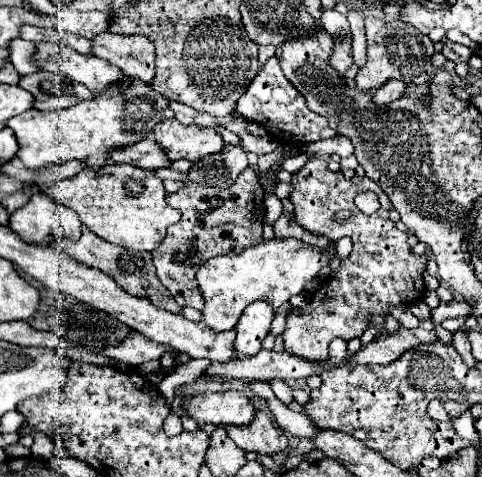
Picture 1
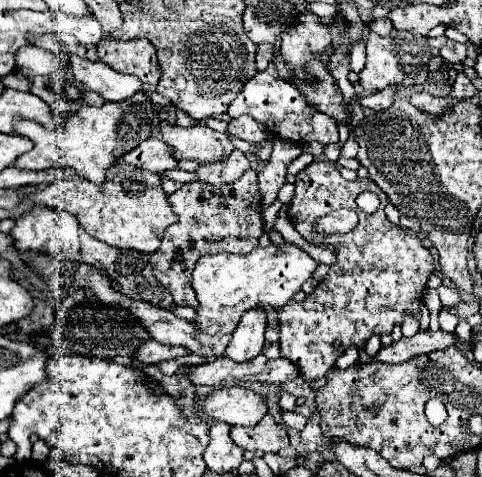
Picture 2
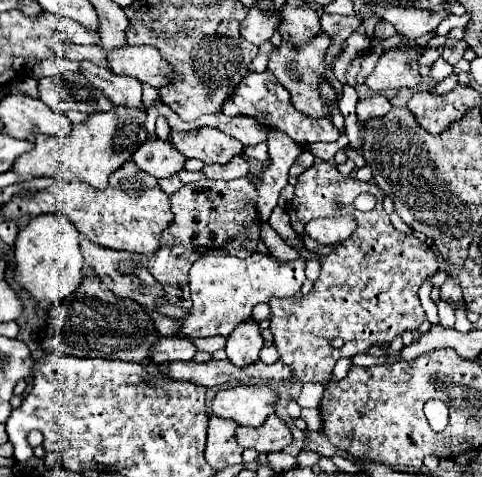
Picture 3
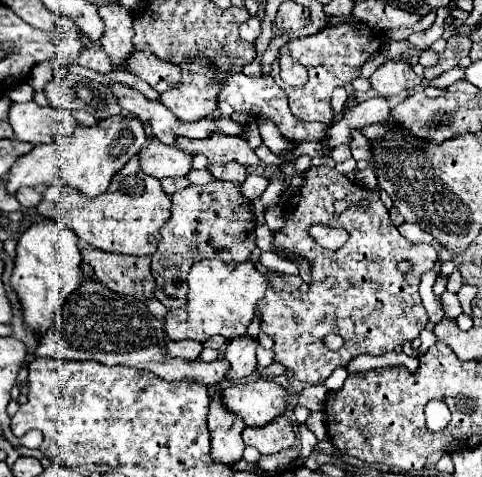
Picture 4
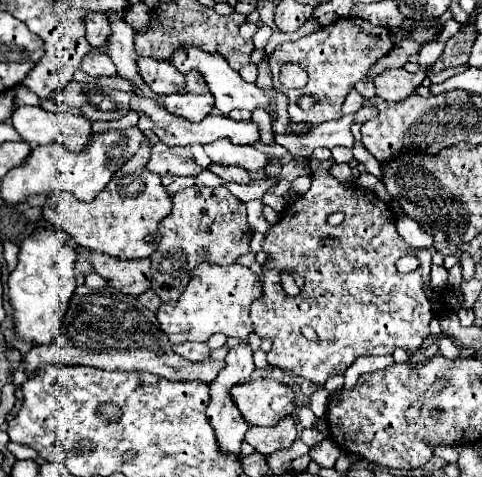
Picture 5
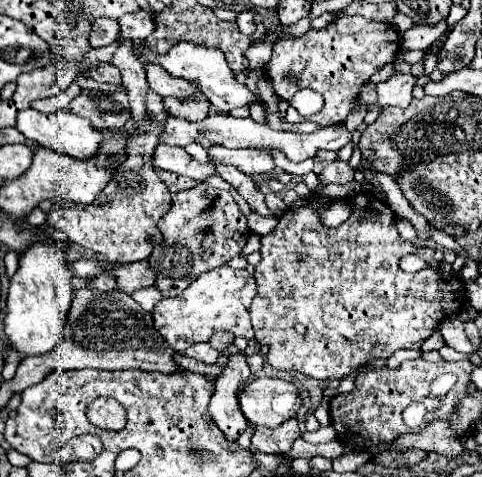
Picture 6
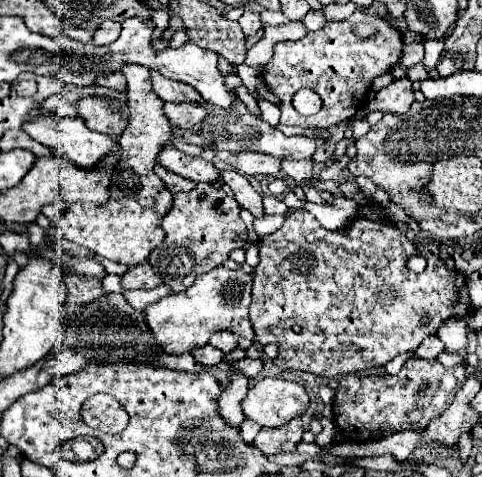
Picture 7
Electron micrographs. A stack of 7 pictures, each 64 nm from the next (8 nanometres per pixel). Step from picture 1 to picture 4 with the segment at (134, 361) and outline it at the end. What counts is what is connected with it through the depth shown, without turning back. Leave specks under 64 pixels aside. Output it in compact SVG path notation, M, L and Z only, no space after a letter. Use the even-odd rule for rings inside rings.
M166 340L166 352L172 358L184 358L184 360L196 360L198 354L202 352L202 344L194 340Z

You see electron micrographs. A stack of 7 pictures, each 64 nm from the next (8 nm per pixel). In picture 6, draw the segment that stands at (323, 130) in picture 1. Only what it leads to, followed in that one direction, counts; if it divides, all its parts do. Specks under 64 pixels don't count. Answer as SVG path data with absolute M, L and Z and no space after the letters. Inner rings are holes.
M182 42L182 44L174 46L166 56L156 56L152 52L146 52L146 60L154 62L154 64L160 64L172 76L184 78L188 82L196 82L202 88L202 94L210 100L210 104L218 112L224 112L226 114L232 108L250 106L250 104L262 104L262 98L258 94L254 94L246 84L240 84L236 80L234 72L228 68L228 62L224 60L224 52L220 52L218 48L204 48L200 44Z

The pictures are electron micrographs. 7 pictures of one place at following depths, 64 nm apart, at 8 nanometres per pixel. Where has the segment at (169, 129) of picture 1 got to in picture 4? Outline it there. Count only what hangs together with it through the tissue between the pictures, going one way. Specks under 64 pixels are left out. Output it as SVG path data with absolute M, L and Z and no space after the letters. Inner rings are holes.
M178 136L174 146L182 152L188 152L190 156L202 154L210 164L228 164L232 160L244 166L260 164L254 150L246 144L246 140L238 136L208 136L208 140L188 140L184 136Z

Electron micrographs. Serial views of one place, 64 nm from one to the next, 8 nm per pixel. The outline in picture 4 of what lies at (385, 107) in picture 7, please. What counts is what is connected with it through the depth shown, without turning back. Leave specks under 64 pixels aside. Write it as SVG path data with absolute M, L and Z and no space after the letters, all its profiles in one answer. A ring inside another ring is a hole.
M398 58L398 60L388 60L386 64L382 64L372 76L370 76L370 84L376 96L382 98L390 98L400 94L402 90L414 88L422 82L420 76L416 76L416 72L412 70L410 62L406 58Z

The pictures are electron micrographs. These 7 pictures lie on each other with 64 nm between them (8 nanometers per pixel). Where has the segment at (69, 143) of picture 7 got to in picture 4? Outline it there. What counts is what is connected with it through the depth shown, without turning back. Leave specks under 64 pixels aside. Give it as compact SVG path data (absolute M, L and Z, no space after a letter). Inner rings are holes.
M12 102L8 110L8 122L14 136L22 142L42 144L52 142L60 136L70 136L78 122L68 110L58 110L52 106L38 106L32 102Z

